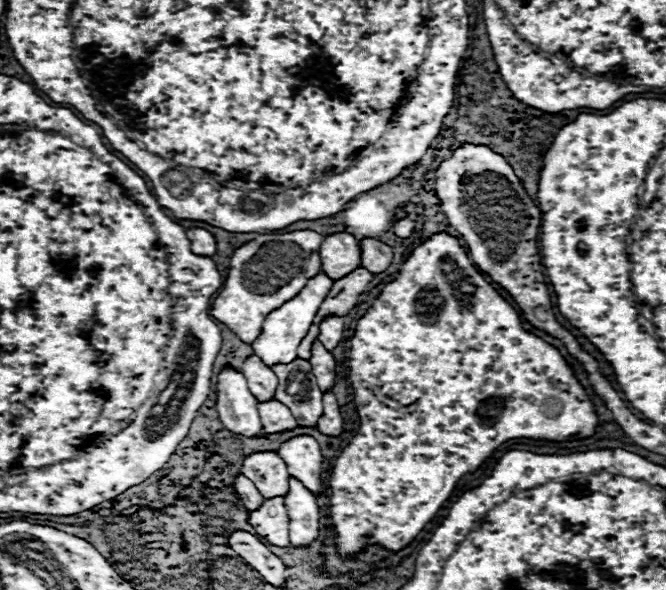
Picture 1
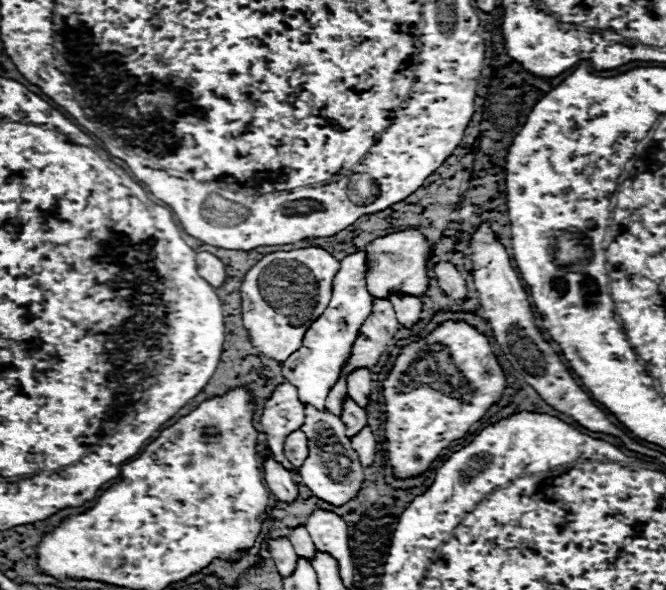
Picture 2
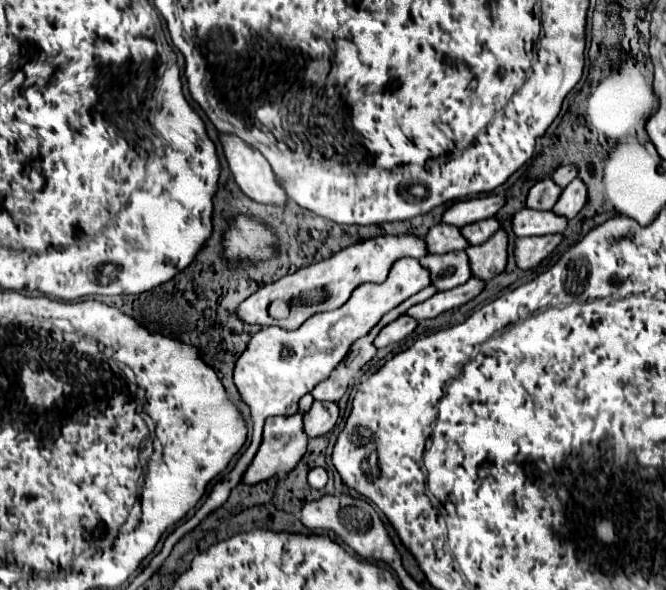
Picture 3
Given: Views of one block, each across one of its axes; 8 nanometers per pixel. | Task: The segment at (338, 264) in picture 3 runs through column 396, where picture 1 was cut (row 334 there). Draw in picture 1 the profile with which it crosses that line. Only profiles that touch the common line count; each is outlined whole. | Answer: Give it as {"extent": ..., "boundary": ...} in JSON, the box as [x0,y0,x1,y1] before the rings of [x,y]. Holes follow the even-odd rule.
{"extent":[210,230,324,344],"boundary":[[[294,230],[288,234],[258,234],[254,240],[242,244],[230,258],[230,272],[212,302],[210,314],[226,324],[242,342],[252,344],[262,332],[264,318],[294,298],[312,276],[322,272],[318,256],[322,240],[324,236],[314,230]]]}

